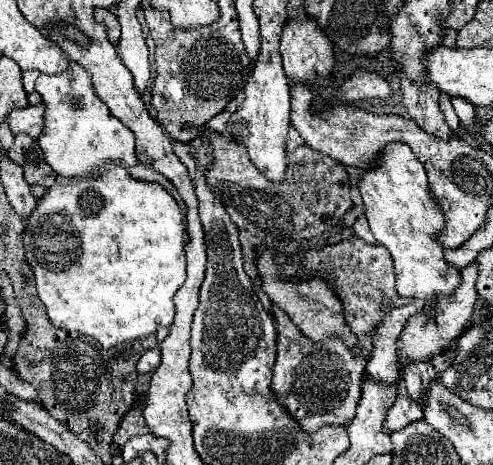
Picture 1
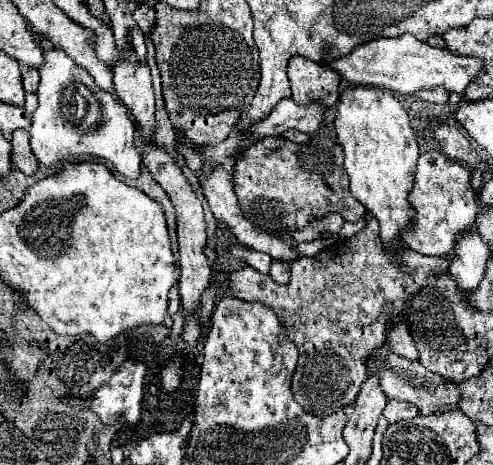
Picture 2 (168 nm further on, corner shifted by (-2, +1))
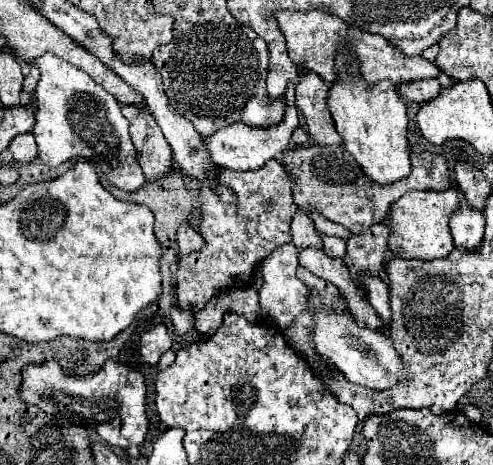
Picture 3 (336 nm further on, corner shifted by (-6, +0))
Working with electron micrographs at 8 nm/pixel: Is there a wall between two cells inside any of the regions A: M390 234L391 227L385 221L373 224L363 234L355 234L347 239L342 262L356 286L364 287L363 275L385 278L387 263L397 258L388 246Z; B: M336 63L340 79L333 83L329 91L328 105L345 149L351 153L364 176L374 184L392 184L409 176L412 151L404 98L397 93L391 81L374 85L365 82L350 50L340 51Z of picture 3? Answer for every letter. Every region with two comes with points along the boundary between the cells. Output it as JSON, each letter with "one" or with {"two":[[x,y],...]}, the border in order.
{"A":"one","B":"one"}

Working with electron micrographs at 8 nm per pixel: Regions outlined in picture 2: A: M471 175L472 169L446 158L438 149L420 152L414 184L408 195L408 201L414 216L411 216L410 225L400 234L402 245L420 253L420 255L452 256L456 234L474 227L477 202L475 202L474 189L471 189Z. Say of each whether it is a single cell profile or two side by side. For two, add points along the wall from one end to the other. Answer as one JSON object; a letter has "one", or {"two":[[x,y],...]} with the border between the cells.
{"A":"one"}

